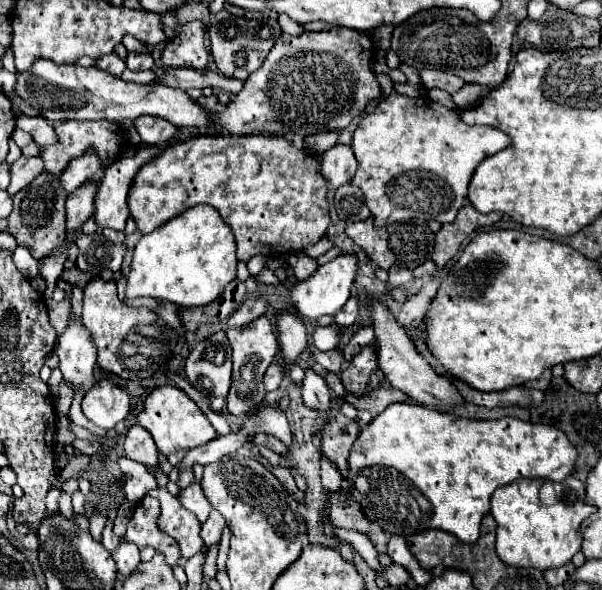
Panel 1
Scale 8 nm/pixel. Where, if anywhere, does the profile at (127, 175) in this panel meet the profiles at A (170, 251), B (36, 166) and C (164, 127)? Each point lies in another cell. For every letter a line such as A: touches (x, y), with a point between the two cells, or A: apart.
A: apart
B: apart
C: touches (155, 145)

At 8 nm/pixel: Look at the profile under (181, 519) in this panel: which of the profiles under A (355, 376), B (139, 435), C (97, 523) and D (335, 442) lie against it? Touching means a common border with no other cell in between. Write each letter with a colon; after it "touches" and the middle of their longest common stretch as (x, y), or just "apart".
A: apart
B: apart
C: apart
D: apart

